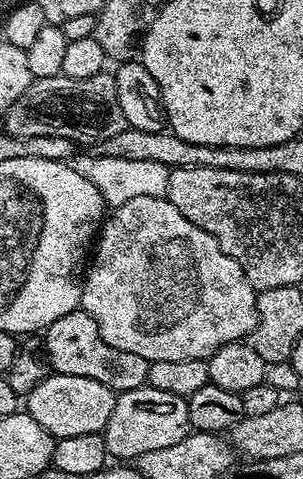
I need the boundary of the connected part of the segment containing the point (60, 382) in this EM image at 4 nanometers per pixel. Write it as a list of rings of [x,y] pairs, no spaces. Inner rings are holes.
[[[50,374],[34,390],[30,390],[26,397],[26,411],[29,416],[42,426],[42,430],[49,432],[56,440],[74,438],[74,434],[103,433],[106,422],[110,422],[110,410],[114,410],[117,393],[111,392],[102,382],[94,382],[94,378],[78,378],[74,374]]]

